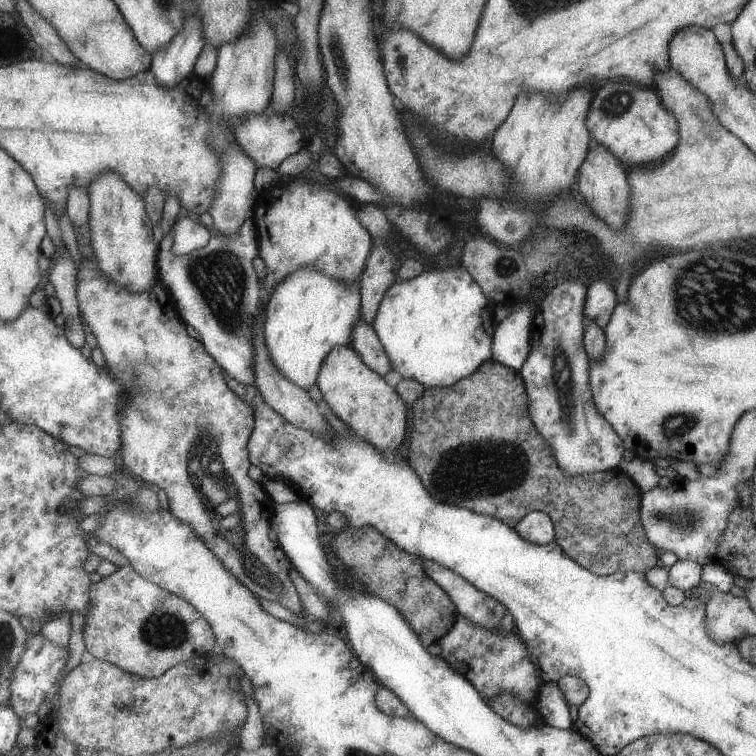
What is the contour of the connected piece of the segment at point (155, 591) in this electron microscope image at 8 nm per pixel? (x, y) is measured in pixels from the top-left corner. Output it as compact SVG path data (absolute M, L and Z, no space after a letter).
M129 563L91 584L90 602L91 608L87 608L89 614L82 626L85 655L114 664L123 672L152 679L177 663L187 662L195 656L205 658L211 650L216 649L213 629L193 605L148 581L135 572Z

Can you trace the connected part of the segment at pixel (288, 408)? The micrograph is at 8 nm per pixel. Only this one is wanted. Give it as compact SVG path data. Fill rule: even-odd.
M262 323L255 324L255 387L261 393L263 400L275 412L279 413L279 416L283 417L283 420L288 420L295 428L307 429L309 432L315 434L323 434L323 438L331 438L329 434L321 432L325 428L325 422L319 414L320 410L317 410L315 402L307 396L307 391L303 388L299 388L298 384L293 384L290 380L287 380L286 376L283 376L279 372L278 368L275 368L275 364L271 362L270 352L267 352L265 342L263 342L261 328Z

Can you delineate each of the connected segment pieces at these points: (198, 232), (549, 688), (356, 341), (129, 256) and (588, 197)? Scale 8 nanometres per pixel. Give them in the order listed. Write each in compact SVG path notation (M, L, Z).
M187 216L175 219L170 229L173 230L173 238L171 238L173 240L173 244L171 244L173 254L182 255L203 248L211 236L207 228L190 220Z
M543 683L539 691L539 700L536 702L535 712L540 721L551 727L563 730L571 729L569 707L556 683Z
M359 318L355 324L349 346L359 353L363 364L366 364L367 368L373 372L379 373L379 376L383 377L391 371L390 357L387 356L386 349L379 342L374 329L365 320Z
M115 172L99 176L88 189L88 245L98 260L99 272L129 292L147 292L157 285L158 246L151 236L146 203Z
M594 144L591 152L587 152L579 167L579 180L576 180L575 189L586 203L587 208L595 213L599 220L603 220L611 230L619 230L627 220L627 202L629 202L629 184L627 184L627 169L618 159L603 145Z

